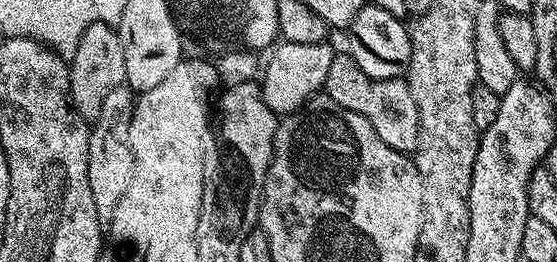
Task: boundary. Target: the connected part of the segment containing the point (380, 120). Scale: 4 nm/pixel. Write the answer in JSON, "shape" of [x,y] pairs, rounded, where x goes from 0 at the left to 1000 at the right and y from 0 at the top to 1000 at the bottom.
{"shape":[[[623,202],[598,206],[592,263],[585,263],[585,309],[580,359],[591,363],[614,416],[628,416],[628,431],[643,431],[671,477],[671,508],[700,553],[700,569],[715,569],[727,584],[745,580],[750,553],[754,466],[750,462],[750,401],[743,401],[743,355],[736,340],[731,298],[673,302],[650,279],[639,237]]]}

